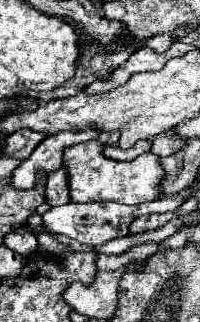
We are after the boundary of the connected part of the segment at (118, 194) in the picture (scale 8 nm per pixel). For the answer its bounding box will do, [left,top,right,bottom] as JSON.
[62,141,164,203]

